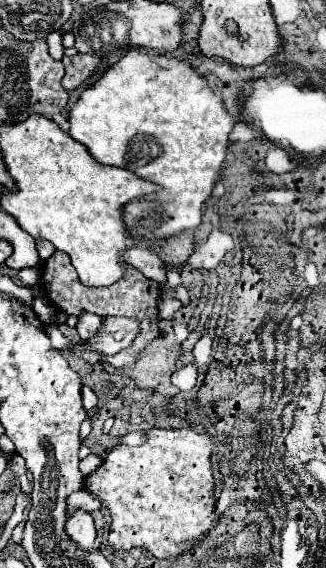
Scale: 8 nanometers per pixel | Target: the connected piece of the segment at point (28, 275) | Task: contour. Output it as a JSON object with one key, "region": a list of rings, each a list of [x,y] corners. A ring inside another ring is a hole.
{"region":[[[25,267],[25,269],[19,269],[19,279],[21,279],[21,283],[33,287],[33,285],[39,281],[39,269],[37,269],[37,267]]]}

